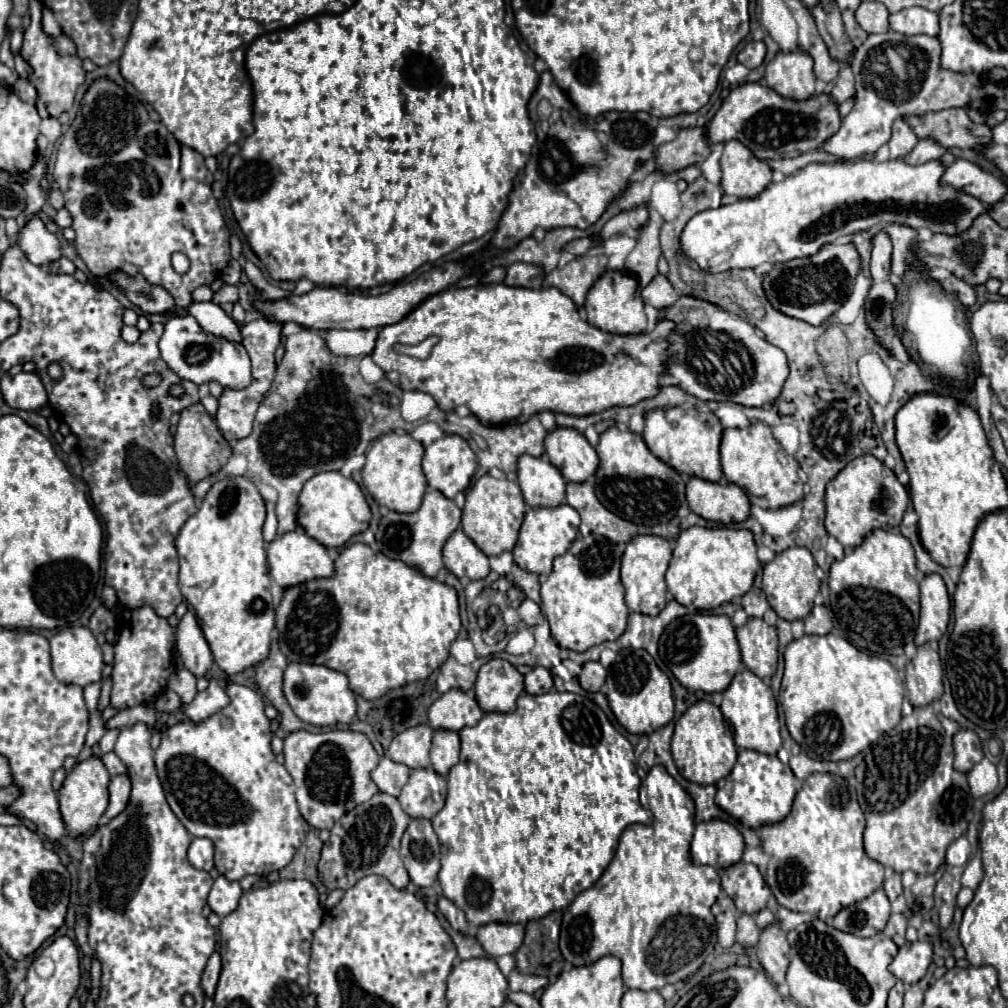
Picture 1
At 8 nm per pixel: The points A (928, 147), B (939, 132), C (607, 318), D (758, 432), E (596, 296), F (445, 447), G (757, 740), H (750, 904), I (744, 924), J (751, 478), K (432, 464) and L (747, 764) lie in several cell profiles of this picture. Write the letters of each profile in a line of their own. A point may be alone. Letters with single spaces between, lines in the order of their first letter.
A
B
C E
D J
F K
G
H
I
L

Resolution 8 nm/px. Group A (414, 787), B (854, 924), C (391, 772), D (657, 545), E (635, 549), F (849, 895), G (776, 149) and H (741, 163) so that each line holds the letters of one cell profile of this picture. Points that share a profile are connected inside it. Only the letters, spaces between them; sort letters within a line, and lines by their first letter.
A
B
C
D E
F
G
H

